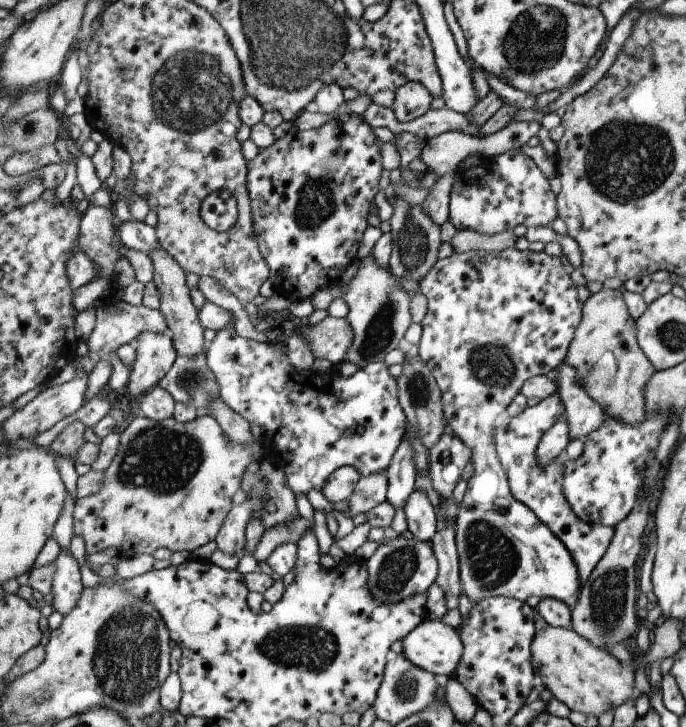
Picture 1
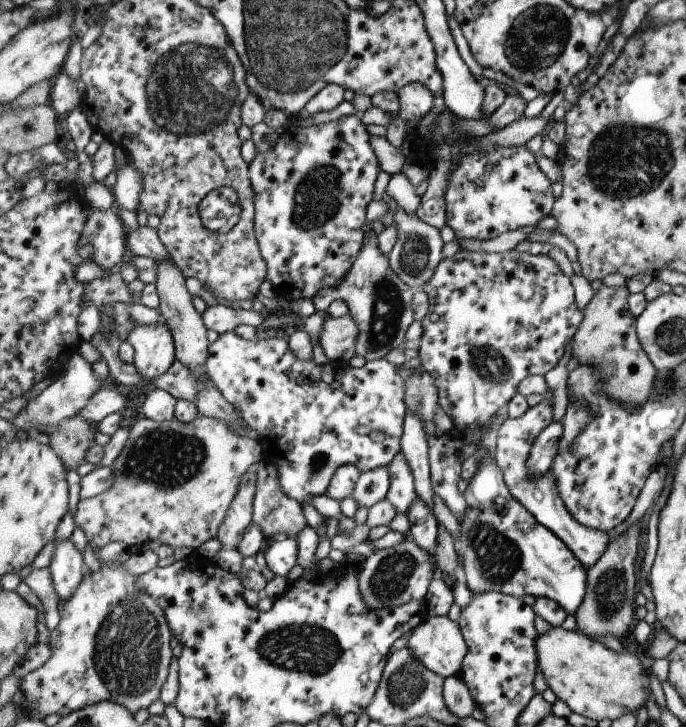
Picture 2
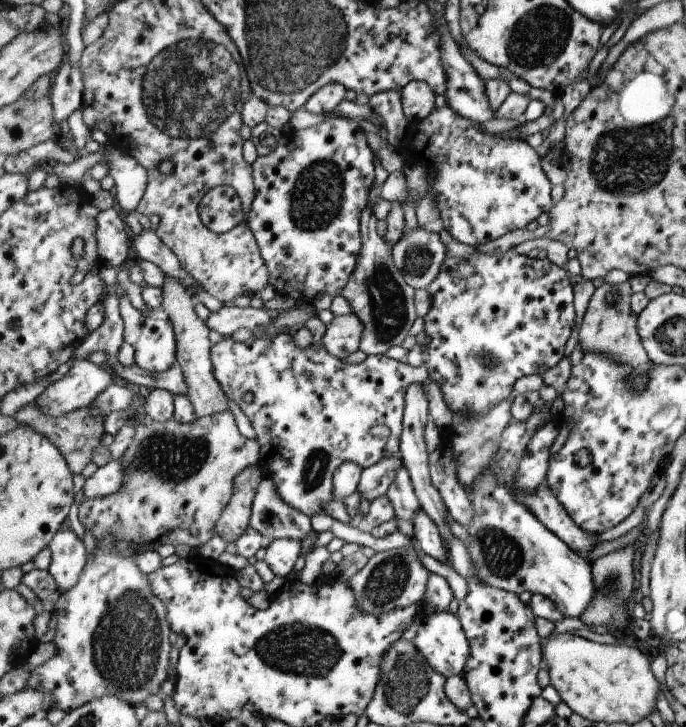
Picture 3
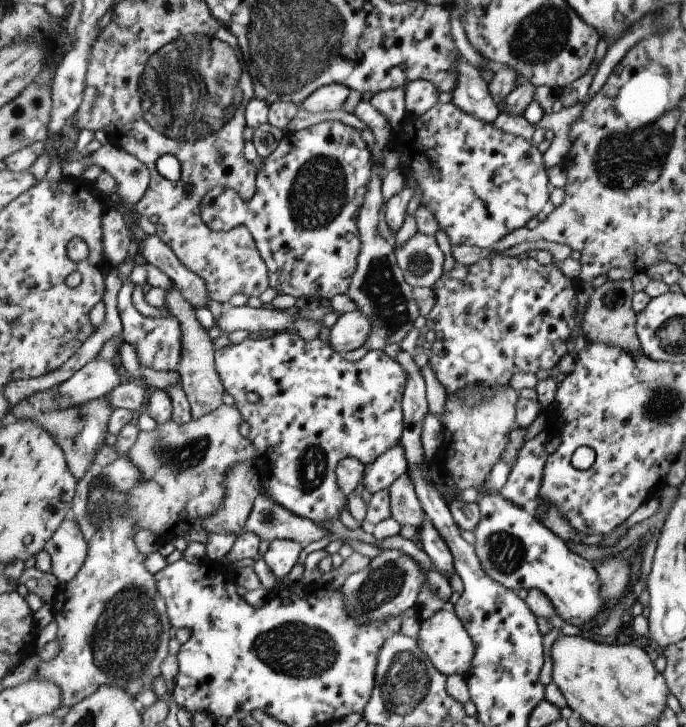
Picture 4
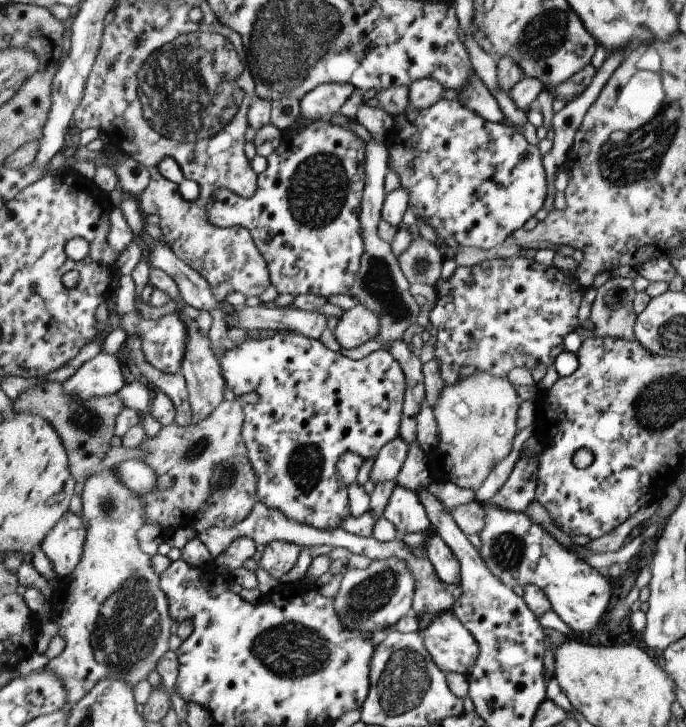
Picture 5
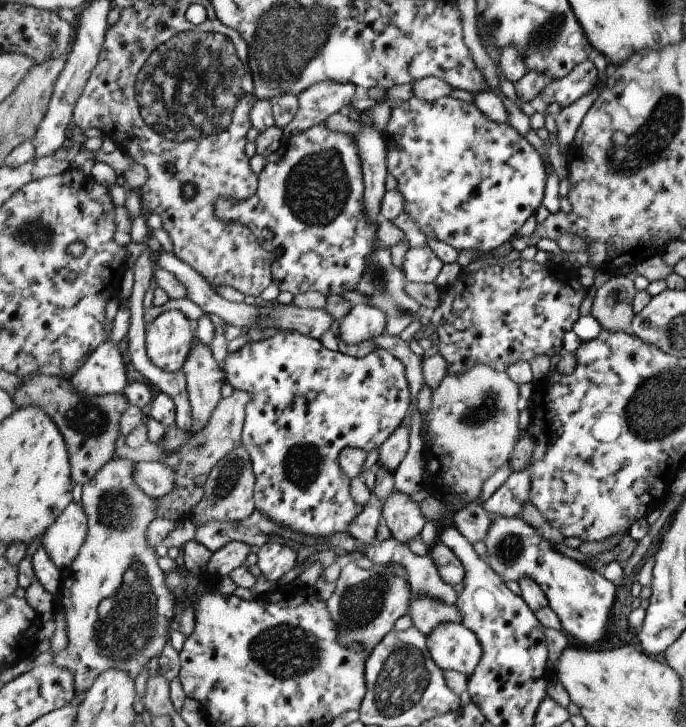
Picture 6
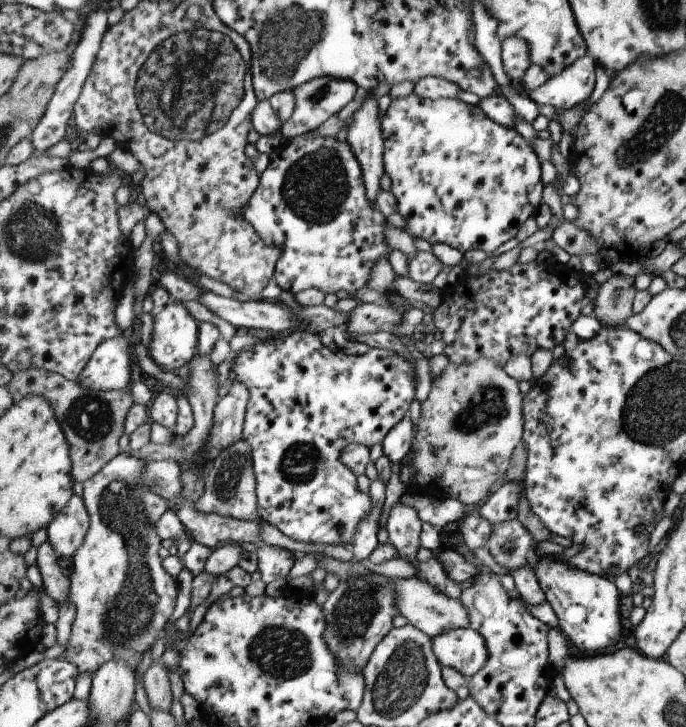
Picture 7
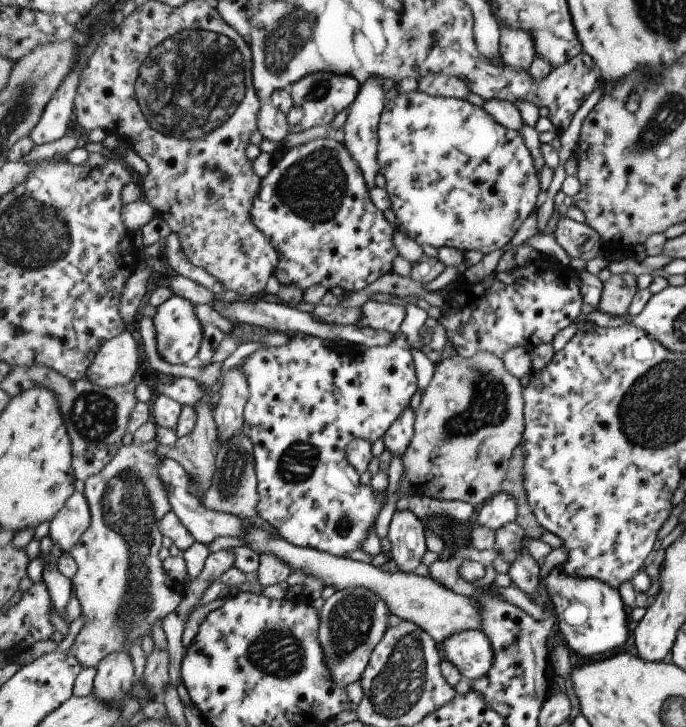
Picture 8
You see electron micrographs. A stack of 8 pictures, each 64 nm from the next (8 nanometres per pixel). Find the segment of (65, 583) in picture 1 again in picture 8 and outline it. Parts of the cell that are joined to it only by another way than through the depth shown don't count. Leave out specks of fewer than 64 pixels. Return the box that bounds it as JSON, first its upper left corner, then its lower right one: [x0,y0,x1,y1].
[49,492,92,552]

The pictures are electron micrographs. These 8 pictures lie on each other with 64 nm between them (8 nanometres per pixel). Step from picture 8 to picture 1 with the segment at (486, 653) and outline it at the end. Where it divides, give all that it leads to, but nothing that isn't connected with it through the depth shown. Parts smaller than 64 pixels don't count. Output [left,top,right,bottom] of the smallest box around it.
[402,620,464,680]

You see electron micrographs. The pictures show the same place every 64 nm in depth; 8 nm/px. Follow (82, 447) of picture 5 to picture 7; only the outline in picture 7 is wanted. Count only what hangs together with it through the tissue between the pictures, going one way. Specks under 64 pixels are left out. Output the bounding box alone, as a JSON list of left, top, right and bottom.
[6,367,135,484]

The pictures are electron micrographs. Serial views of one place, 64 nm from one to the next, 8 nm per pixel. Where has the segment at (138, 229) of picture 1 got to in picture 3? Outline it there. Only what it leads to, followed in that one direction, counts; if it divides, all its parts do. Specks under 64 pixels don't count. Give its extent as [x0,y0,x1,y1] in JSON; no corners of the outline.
[133,230,201,291]

